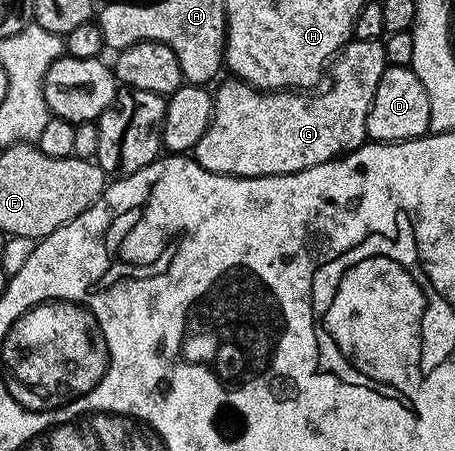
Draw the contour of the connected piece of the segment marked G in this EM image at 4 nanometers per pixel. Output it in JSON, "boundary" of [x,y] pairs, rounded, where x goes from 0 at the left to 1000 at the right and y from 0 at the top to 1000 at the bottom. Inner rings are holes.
{"boundary":[[[769,89],[730,135],[732,180],[716,204],[587,204],[556,195],[519,173],[503,173],[497,186],[479,184],[477,200],[466,206],[468,257],[462,262],[462,275],[420,335],[433,364],[457,381],[477,381],[486,390],[620,390],[701,368],[721,355],[738,355],[760,337],[778,337],[804,317],[807,253],[815,244],[833,173],[842,173],[851,149],[842,100],[837,89]]]}

